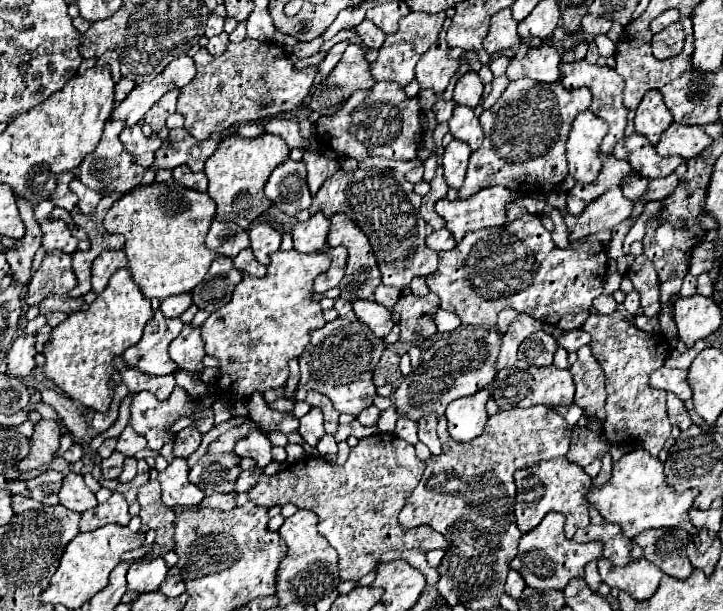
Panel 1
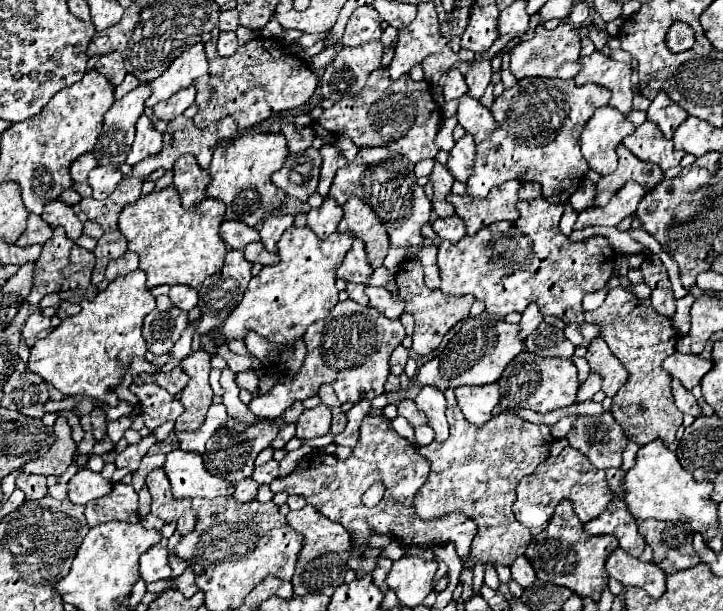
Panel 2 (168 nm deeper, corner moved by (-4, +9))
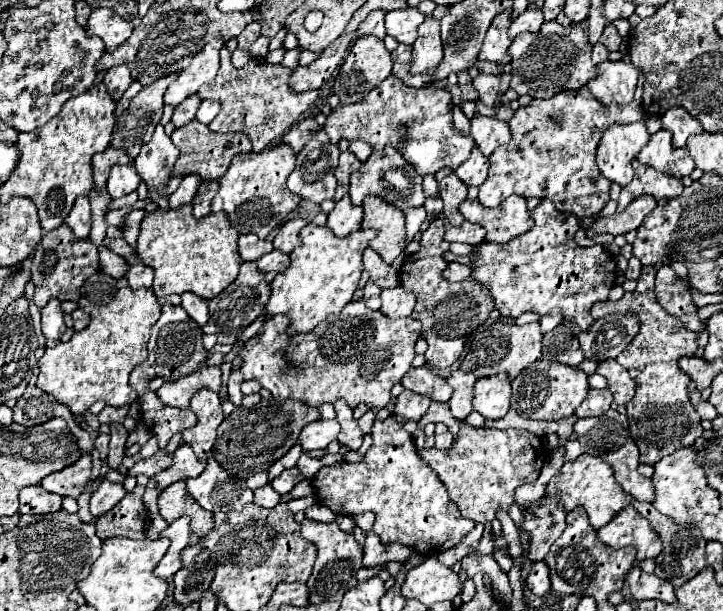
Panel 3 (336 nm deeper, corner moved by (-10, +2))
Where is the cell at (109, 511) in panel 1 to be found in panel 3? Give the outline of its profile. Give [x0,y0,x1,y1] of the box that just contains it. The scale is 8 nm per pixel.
[95,485,147,539]

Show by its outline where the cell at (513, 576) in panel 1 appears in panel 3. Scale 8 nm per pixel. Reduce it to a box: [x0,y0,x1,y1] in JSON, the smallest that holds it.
[527,561,551,595]

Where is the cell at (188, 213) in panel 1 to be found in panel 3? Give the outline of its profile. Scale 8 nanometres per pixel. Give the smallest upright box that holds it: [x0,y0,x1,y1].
[137,203,243,299]

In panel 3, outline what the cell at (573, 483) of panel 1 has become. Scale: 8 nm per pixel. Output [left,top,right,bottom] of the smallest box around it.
[545,455,631,529]

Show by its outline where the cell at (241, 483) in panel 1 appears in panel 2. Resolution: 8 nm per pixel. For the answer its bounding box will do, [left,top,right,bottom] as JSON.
[253,460,279,484]

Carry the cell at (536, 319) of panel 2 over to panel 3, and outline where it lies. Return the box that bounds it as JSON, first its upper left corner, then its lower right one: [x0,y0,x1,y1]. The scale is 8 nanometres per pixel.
[539,309,561,333]

